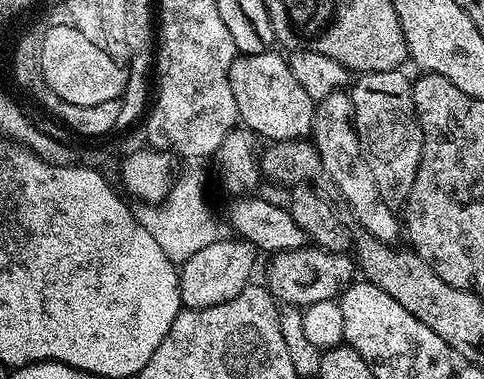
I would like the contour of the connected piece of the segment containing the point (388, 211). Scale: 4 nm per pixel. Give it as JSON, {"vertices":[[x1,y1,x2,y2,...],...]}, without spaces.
{"vertices":[[336,89,316,103,311,133,311,141,320,156,322,171,326,178,328,176,335,183,336,190,343,195,344,202,359,219,362,231,376,240,395,242,401,236,401,220,396,209,389,207,381,198,377,182,373,182,373,174,364,160,354,127,352,100,346,91]]}

